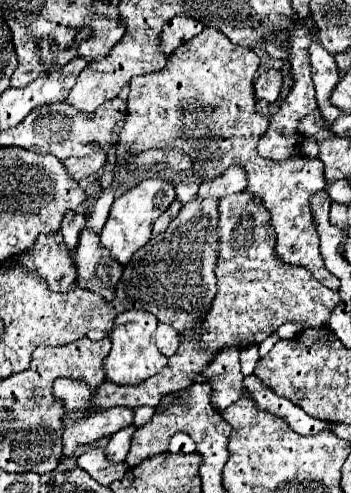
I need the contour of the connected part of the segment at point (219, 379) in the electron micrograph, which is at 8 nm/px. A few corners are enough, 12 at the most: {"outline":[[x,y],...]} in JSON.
{"outline":[[225,347],[201,373],[213,387],[211,403],[227,409],[243,387],[239,349]]}

